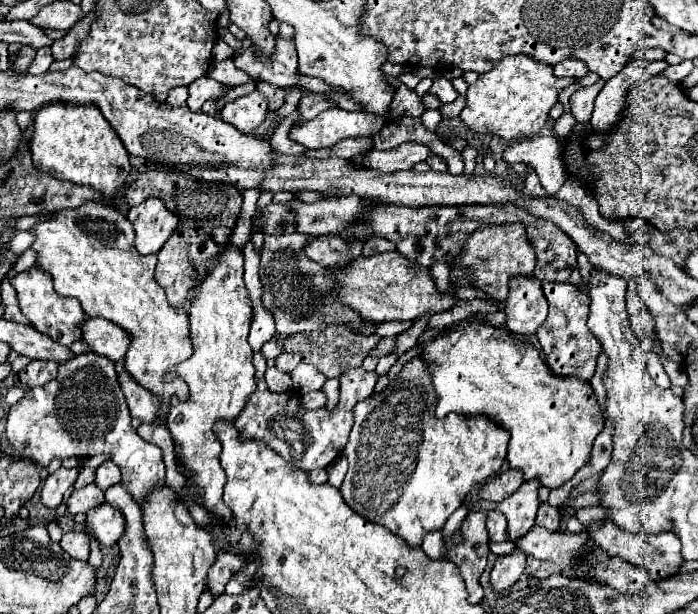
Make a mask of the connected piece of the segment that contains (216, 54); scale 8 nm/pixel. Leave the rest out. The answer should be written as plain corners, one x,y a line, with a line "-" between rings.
218,38
213,47
213,61
225,61
231,57
233,57
233,49
222,38

